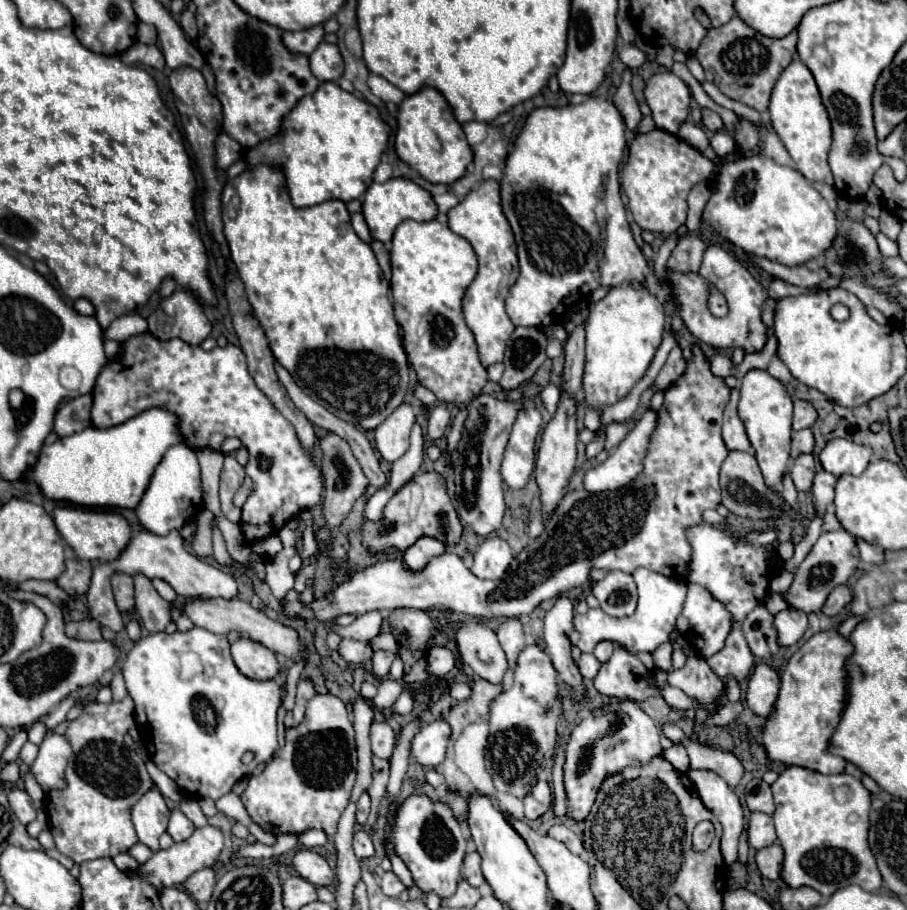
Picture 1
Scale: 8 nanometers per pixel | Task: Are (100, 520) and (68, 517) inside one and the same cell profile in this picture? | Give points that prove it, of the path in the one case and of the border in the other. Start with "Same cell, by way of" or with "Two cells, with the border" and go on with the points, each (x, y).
Same cell, by way of (84, 517)

